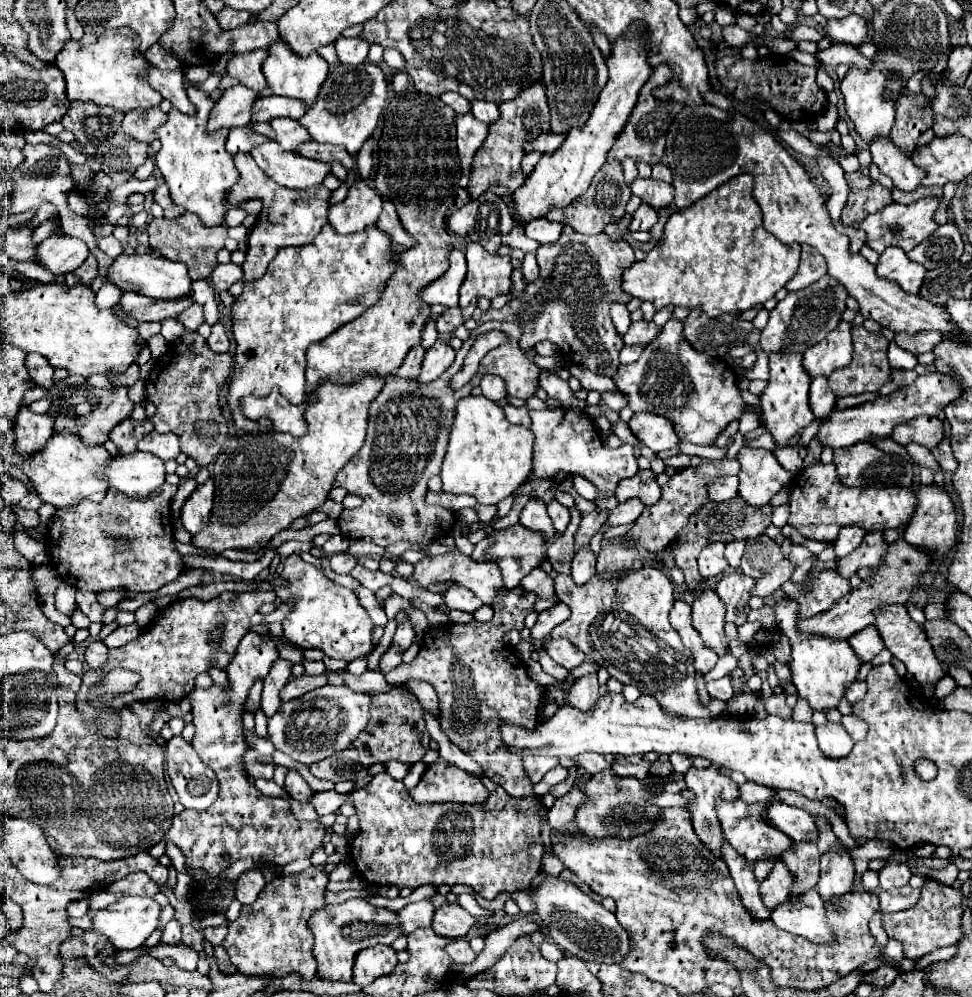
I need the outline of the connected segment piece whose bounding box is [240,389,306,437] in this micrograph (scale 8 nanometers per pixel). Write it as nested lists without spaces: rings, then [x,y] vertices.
[[[272,389],[272,393],[266,397],[256,397],[256,395],[242,397],[240,409],[242,409],[244,417],[248,417],[252,421],[260,421],[260,419],[268,417],[274,431],[286,431],[296,437],[306,433],[304,407],[292,405],[288,399],[284,399],[280,395],[278,389]]]

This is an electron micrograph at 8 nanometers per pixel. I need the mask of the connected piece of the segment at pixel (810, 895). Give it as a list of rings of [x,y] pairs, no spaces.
[[[806,891],[798,901],[784,901],[774,907],[770,913],[770,921],[792,935],[800,935],[810,939],[812,943],[832,943],[832,931],[826,923],[824,901],[818,891]]]

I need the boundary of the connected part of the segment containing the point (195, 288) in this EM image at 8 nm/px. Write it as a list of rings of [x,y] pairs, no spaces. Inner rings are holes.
[[[192,281],[192,299],[194,303],[202,305],[204,309],[204,319],[208,325],[214,325],[218,321],[218,303],[212,285],[204,281]]]

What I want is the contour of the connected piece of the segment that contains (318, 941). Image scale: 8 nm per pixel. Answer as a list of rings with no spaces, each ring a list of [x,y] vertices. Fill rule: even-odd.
[[[348,899],[344,903],[326,903],[322,909],[314,911],[308,919],[308,929],[314,935],[314,957],[318,961],[320,977],[332,981],[352,981],[354,957],[378,943],[392,945],[400,933],[396,933],[396,913],[384,907],[374,907],[366,899]]]

